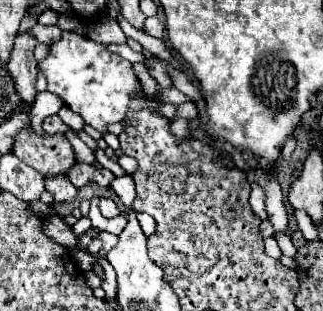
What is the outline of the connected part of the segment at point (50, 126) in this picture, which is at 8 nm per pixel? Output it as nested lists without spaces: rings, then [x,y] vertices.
[[[52,114],[52,116],[46,116],[44,120],[42,120],[42,128],[44,128],[44,132],[46,134],[64,134],[66,130],[68,130],[68,126],[56,116],[56,114]]]

